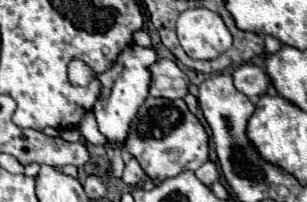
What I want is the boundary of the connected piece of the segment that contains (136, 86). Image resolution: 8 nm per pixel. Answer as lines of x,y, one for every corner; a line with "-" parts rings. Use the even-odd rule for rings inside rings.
129,44
113,62
113,66
99,74
101,80
101,96
97,98
95,106
93,106
93,114
97,118
99,124
99,132
107,138
107,148
125,148
125,142
129,138
129,128
131,122
139,110
139,106
145,102
145,98
149,96
149,84
151,84
151,70
149,66
153,66
157,62
157,52
155,48
143,48
137,44

